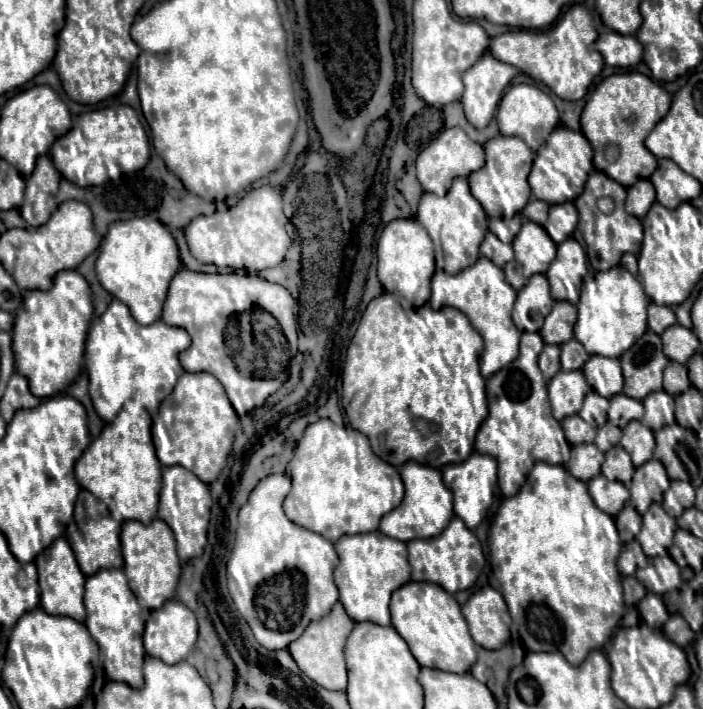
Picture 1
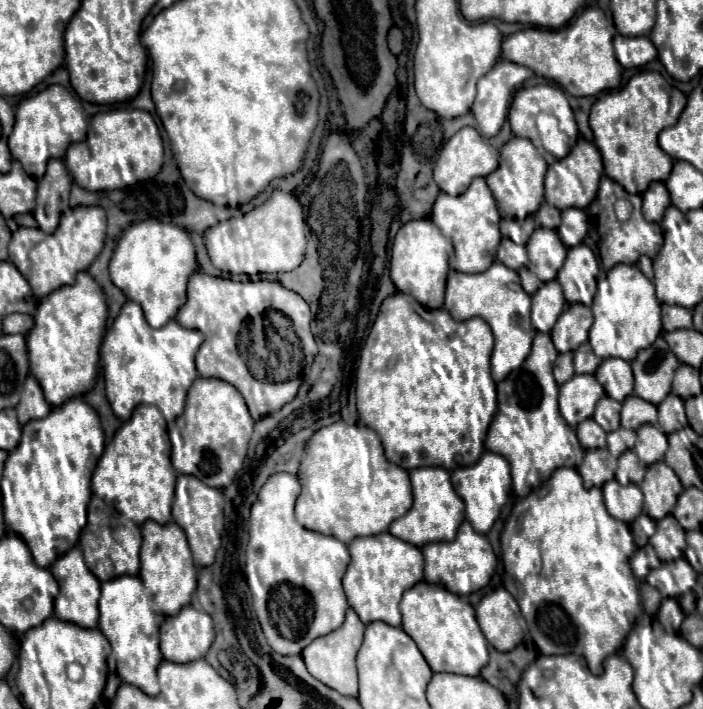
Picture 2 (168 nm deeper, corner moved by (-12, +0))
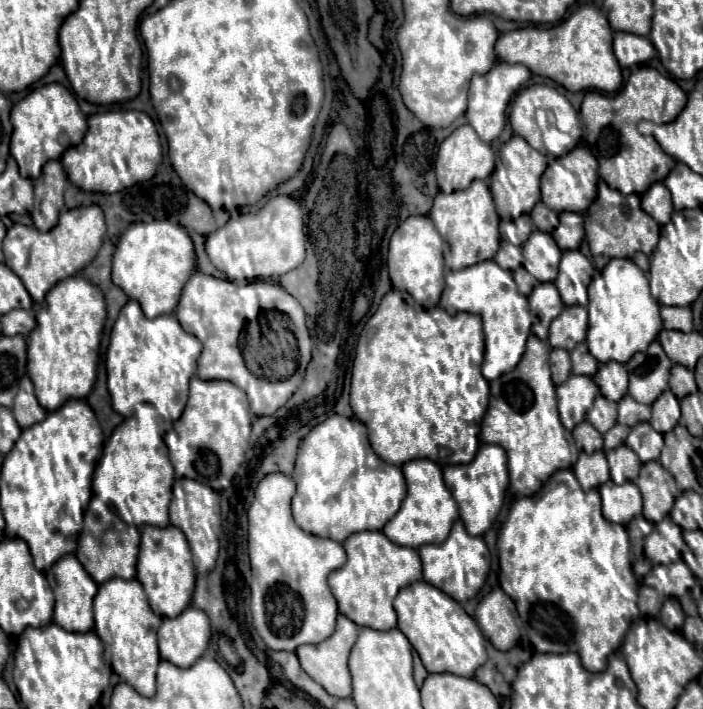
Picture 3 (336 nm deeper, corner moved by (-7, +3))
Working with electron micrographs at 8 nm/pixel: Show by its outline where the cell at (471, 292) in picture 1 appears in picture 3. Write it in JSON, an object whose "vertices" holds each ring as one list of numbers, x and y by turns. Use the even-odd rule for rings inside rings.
{"vertices":[[483,261,477,265,469,265,467,269,449,271,445,275,445,289,439,305,451,315,461,311,481,315,485,327,483,377,487,381,509,373,519,363,519,357,523,355,527,337,531,333,531,313,527,309,527,297,517,291,513,271,499,267,495,261]]}

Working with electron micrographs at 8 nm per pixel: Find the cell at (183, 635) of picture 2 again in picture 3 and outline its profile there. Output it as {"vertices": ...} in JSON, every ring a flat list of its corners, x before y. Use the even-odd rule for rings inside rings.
{"vertices":[[187,607,179,617,163,619,157,637,161,659,179,667,191,667,209,645,209,617,201,609]]}

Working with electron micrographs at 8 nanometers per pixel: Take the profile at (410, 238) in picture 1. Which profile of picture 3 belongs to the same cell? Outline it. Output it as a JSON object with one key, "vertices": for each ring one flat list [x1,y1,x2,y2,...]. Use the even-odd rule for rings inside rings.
{"vertices":[[409,217,405,219,389,243,387,269,395,289,405,291,425,309,433,309,439,303,443,291,443,237,439,237,433,221,429,217]]}

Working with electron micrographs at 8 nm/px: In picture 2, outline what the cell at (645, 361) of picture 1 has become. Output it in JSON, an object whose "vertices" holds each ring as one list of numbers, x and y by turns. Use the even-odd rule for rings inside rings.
{"vertices":[[660,334,652,346,640,350,636,360,632,360,634,394,652,404,660,404,672,392,672,376,678,364]]}

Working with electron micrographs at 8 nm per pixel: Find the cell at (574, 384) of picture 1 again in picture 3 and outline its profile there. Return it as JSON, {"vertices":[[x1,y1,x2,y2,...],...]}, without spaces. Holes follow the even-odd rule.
{"vertices":[[571,375,563,385,557,387,557,403,559,415,565,429,573,429,585,419,587,409,593,405,599,387,591,377]]}

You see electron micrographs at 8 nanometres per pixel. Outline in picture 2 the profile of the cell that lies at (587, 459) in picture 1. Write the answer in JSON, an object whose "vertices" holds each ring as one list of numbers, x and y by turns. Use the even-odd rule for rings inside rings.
{"vertices":[[606,448,586,450,578,472,584,478,586,486,602,486,614,478,616,458]]}

